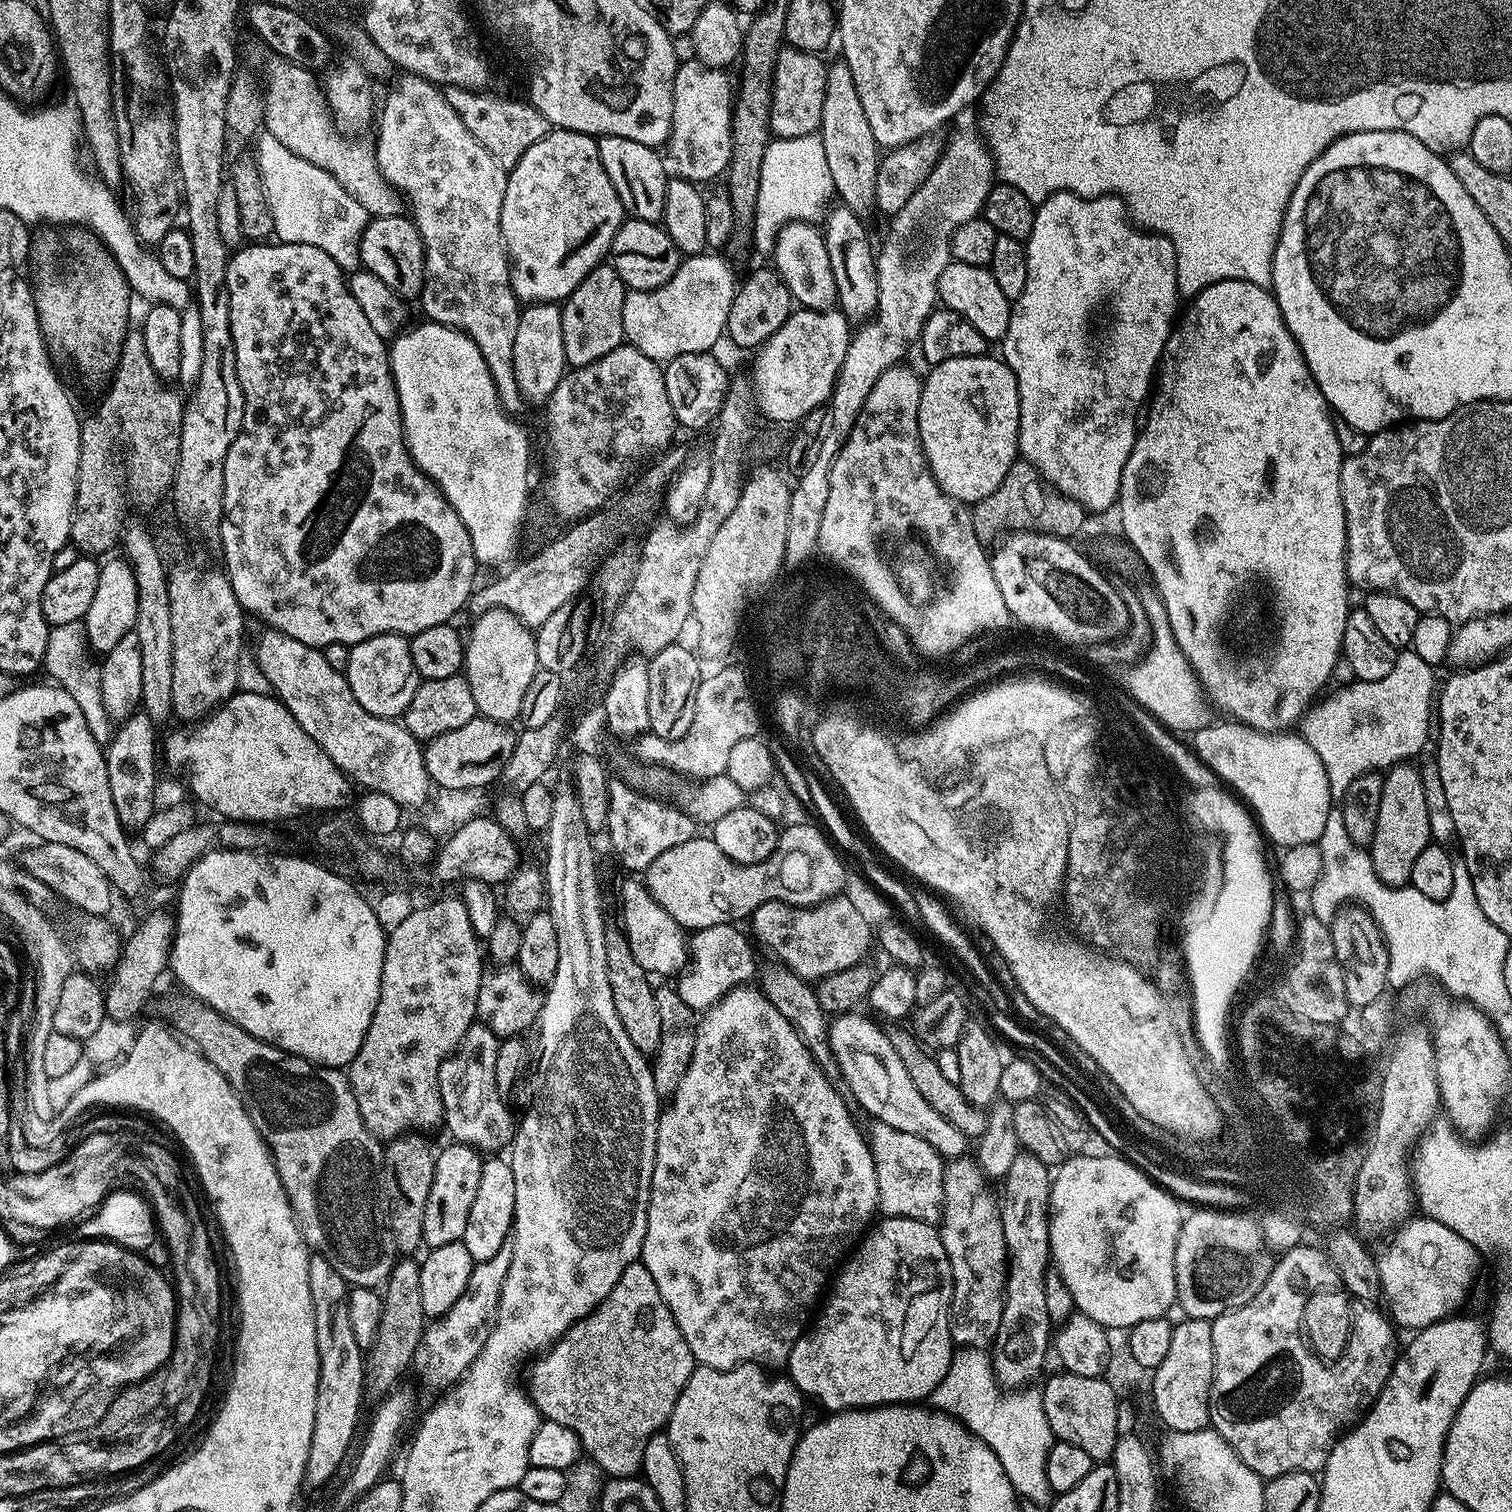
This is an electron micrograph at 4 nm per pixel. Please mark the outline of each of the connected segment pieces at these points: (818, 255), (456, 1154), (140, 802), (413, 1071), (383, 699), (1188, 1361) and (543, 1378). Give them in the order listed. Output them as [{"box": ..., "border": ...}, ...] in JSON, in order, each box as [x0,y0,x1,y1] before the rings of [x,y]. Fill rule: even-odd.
[{"box":[774,220,837,310],"border":[[[789,220],[776,235],[774,271],[784,280],[793,301],[804,310],[828,310],[837,303],[836,282],[830,270],[830,254],[826,254],[824,233],[815,223]]]},{"box":[422,1142,484,1249],"border":[[[448,1142],[444,1149],[436,1152],[434,1182],[430,1186],[430,1194],[426,1198],[426,1214],[422,1218],[423,1243],[428,1244],[429,1249],[463,1241],[470,1208],[482,1179],[484,1161],[481,1150],[470,1144]]]},{"box":[105,710,158,830],"border":[[[138,710],[123,721],[119,728],[120,730],[115,734],[110,746],[107,745],[105,749],[109,786],[119,821],[128,828],[134,823],[134,828],[139,830],[156,811],[156,805],[154,805],[156,800],[156,756],[158,760],[158,736],[156,740],[154,730],[156,724],[143,710]]]},{"box":[346,895,485,1138],"border":[[[459,895],[448,896],[445,900],[436,900],[433,904],[428,904],[425,908],[413,907],[410,918],[398,926],[398,930],[387,933],[384,946],[384,965],[382,966],[382,982],[380,983],[380,1001],[374,1010],[374,1018],[370,1022],[370,1030],[366,1030],[366,1038],[358,1050],[358,1054],[353,1058],[351,1064],[346,1069],[348,1084],[352,1087],[352,1093],[358,1098],[358,1108],[362,1118],[366,1122],[368,1129],[375,1132],[377,1137],[391,1138],[397,1134],[402,1134],[407,1130],[428,1130],[431,1124],[440,1124],[444,1118],[444,1107],[440,1097],[440,1087],[438,1086],[438,1070],[445,1057],[455,1051],[460,1040],[466,1034],[466,1030],[477,1019],[478,1013],[476,1003],[480,986],[485,979],[484,960],[480,957],[482,944],[472,929],[471,916],[468,913],[468,905]]]},{"box":[348,632,422,718],"border":[[[391,632],[366,638],[349,647],[348,685],[350,690],[354,690],[354,698],[358,698],[358,702],[370,714],[400,718],[410,706],[422,681],[414,670],[414,658],[410,658],[408,642],[409,637]]]},{"box":[1150,1319,1214,1432],"border":[[[1181,1319],[1181,1324],[1174,1327],[1174,1338],[1170,1338],[1170,1351],[1150,1376],[1150,1393],[1156,1403],[1156,1412],[1162,1423],[1172,1432],[1197,1432],[1209,1427],[1208,1399],[1212,1389],[1212,1375],[1214,1374],[1214,1338],[1212,1337],[1211,1320]]]},{"box":[526,1323,698,1477],"border":[[[575,1323],[533,1366],[526,1395],[544,1420],[574,1430],[587,1459],[593,1460],[601,1472],[609,1477],[636,1476],[646,1441],[667,1425],[678,1394],[682,1394],[686,1382],[690,1382],[690,1374],[698,1366],[692,1352],[682,1350],[680,1354],[684,1360],[664,1360],[662,1374],[602,1378],[600,1386],[606,1382],[604,1388],[608,1390],[598,1390],[598,1376],[592,1376],[592,1358],[584,1356],[582,1326]]]}]

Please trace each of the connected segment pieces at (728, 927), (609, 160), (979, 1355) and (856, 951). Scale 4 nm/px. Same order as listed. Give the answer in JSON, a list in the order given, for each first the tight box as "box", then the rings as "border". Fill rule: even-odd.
[{"box":[677,924,756,1012],"border":[[[719,924],[697,929],[689,939],[688,970],[677,979],[679,997],[695,1012],[704,1012],[732,991],[732,989],[752,982],[756,972],[756,962],[749,937],[732,924]]]},{"box":[596,136,670,221],"border":[[[601,136],[596,145],[602,166],[606,174],[610,174],[610,182],[614,182],[614,190],[618,190],[625,209],[635,219],[659,221],[664,215],[666,186],[670,179],[669,173],[664,173],[664,164],[659,156],[661,153],[650,146],[642,146],[642,142],[617,136]]]},{"box":[930,1349,1054,1506],"border":[[[961,1349],[953,1355],[946,1378],[934,1386],[930,1404],[935,1411],[944,1412],[960,1421],[968,1431],[975,1433],[994,1450],[1017,1497],[1041,1506],[1047,1505],[1054,1496],[1046,1478],[1046,1458],[1054,1443],[1050,1422],[1027,1398],[1000,1400],[997,1391],[998,1383],[991,1359],[983,1351]]]},{"box":[750,898,874,982],"border":[[[833,898],[819,906],[797,906],[780,902],[766,902],[758,906],[750,917],[752,932],[750,936],[757,945],[769,948],[778,959],[784,963],[783,967],[789,972],[801,977],[807,982],[819,982],[825,977],[838,974],[850,966],[861,963],[868,950],[868,942],[873,941],[874,932],[866,924],[865,919],[854,910],[854,906],[847,898]]]}]

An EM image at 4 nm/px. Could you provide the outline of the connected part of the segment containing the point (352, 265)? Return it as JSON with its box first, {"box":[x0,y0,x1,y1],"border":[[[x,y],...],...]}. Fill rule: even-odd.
{"box":[254,133,370,269],"border":[[[263,133],[257,142],[254,163],[274,216],[275,237],[285,244],[318,246],[341,269],[359,269],[360,235],[370,219],[367,210],[326,169],[294,154],[274,135]]]}

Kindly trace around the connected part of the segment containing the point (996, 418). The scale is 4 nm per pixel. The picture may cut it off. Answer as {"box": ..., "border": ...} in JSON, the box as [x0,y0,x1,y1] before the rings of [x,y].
{"box":[918,354,1020,506],"border":[[[992,354],[982,356],[971,356],[970,358],[950,358],[950,362],[942,362],[931,369],[927,377],[923,377],[920,385],[920,402],[918,404],[918,426],[920,430],[920,441],[924,446],[924,453],[928,458],[928,464],[932,467],[932,477],[938,482],[938,486],[953,500],[964,506],[975,506],[981,500],[985,500],[1006,478],[1006,470],[1018,459],[1020,446],[1020,399],[1018,398],[1018,382],[1010,370],[1010,366],[1003,359],[992,357]]]}

